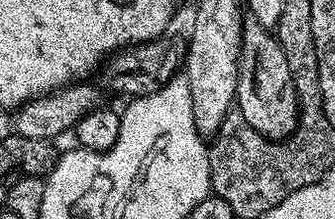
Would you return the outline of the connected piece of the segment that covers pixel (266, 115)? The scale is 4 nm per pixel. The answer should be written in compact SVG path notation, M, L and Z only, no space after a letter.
M254 21L244 22L243 47L239 50L239 94L237 109L259 135L272 141L287 139L300 122L298 93L292 87L289 61L279 40L268 28Z

